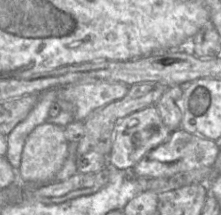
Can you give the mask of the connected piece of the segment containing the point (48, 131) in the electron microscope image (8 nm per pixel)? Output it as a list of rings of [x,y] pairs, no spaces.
[[[44,122],[27,136],[18,176],[23,183],[46,184],[55,181],[68,156],[69,142],[61,125]]]

